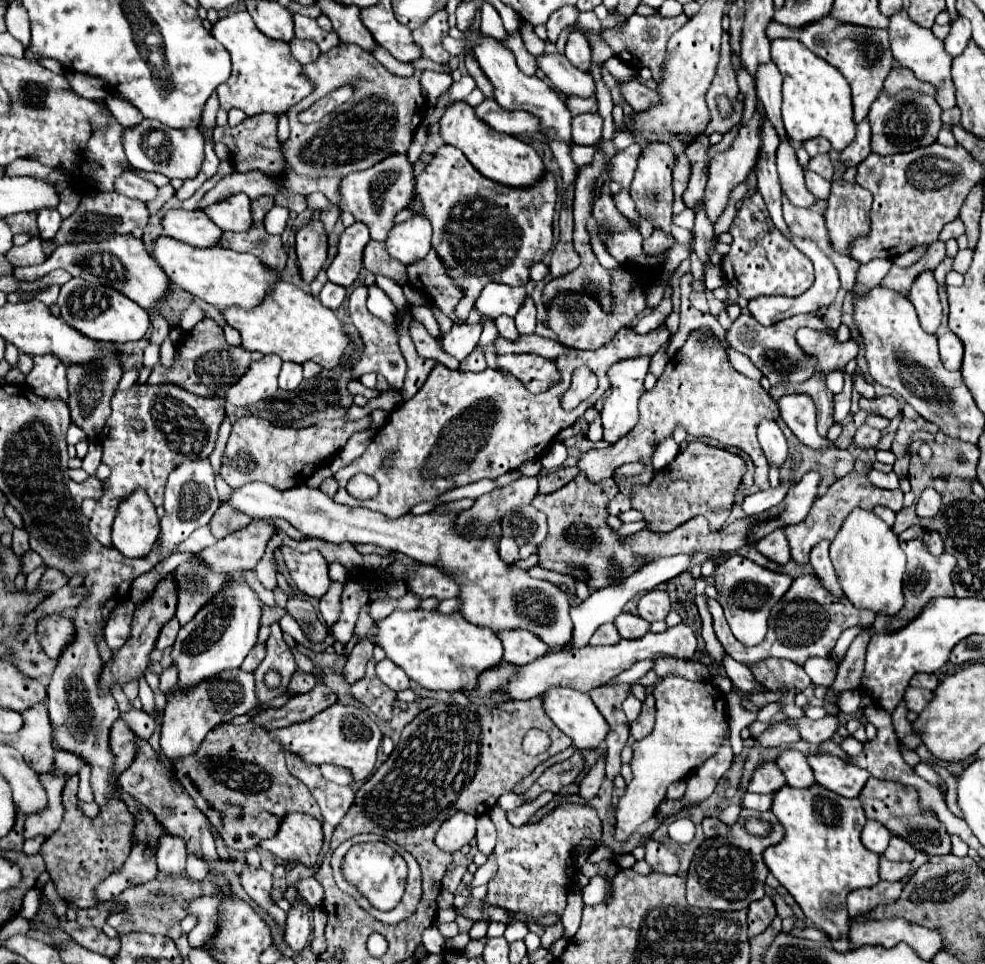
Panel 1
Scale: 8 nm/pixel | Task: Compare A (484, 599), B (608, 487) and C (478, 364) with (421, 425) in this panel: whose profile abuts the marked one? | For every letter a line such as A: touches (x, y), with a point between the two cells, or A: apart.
A: touches (370, 509)
B: apart
C: touches (472, 370)

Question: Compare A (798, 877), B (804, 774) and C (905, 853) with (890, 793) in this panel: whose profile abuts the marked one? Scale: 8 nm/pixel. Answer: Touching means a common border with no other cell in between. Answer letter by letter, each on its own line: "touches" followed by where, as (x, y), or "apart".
A: touches (862, 807)
B: apart
C: touches (905, 839)

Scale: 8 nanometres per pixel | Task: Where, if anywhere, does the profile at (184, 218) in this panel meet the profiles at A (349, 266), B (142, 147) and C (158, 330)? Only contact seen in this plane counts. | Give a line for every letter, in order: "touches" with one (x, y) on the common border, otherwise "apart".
A: apart
B: apart
C: apart

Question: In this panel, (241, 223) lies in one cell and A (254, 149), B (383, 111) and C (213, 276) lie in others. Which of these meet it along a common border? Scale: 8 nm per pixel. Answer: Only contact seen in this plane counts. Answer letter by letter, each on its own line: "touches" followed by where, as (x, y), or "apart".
A: apart
B: touches (227, 196)
C: apart

